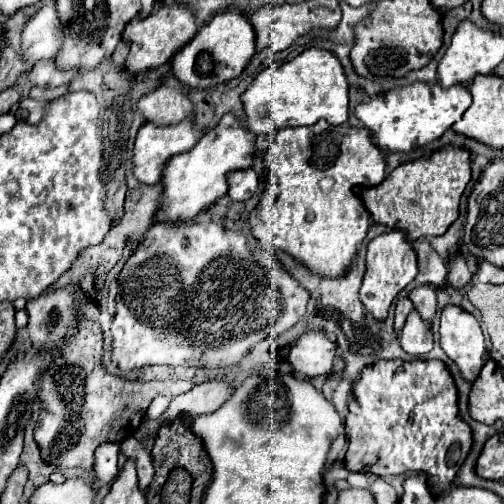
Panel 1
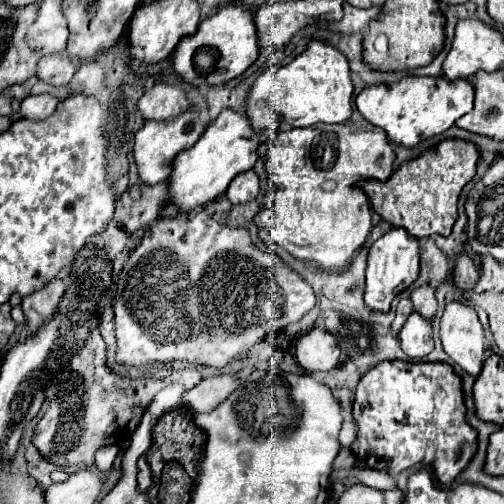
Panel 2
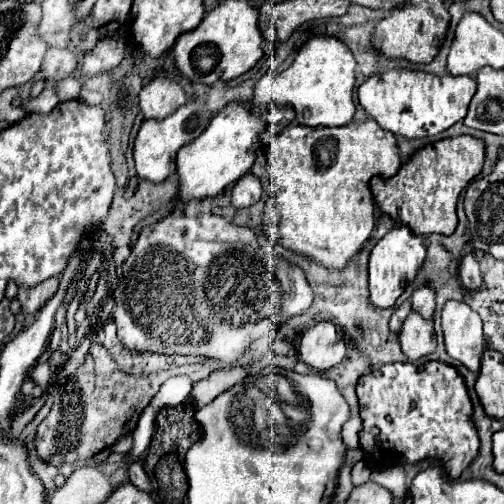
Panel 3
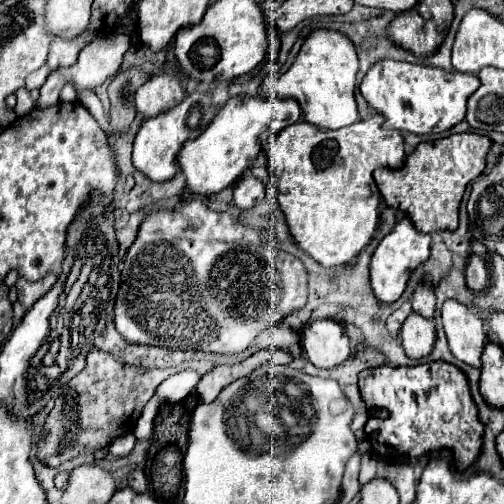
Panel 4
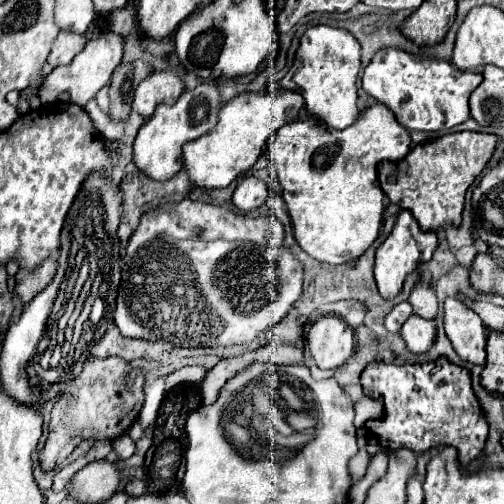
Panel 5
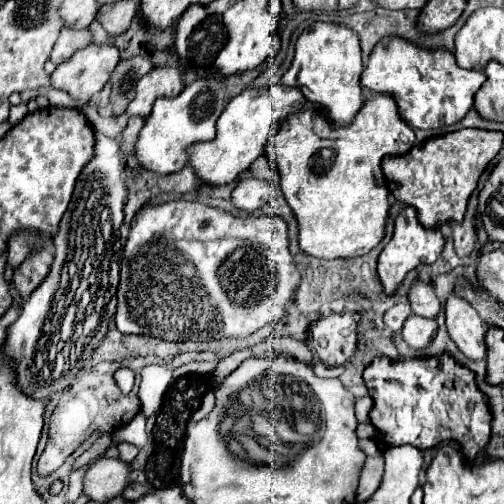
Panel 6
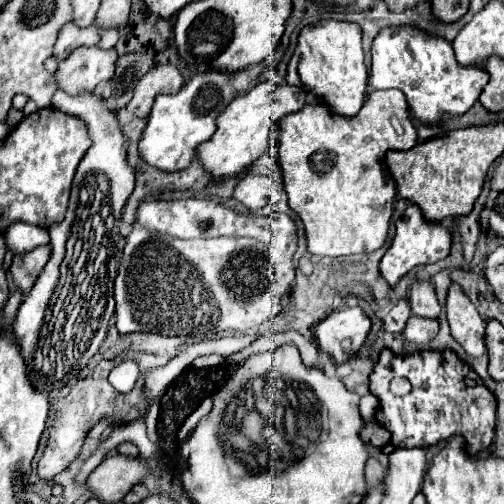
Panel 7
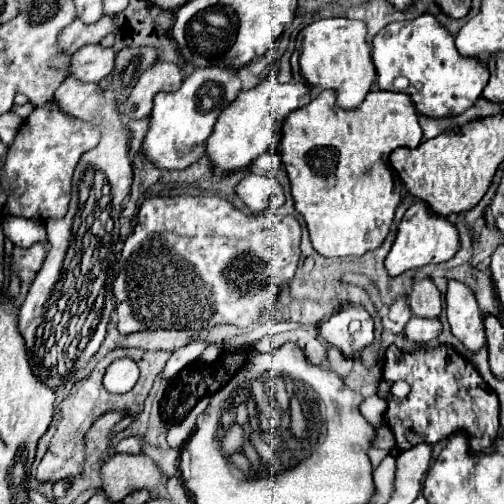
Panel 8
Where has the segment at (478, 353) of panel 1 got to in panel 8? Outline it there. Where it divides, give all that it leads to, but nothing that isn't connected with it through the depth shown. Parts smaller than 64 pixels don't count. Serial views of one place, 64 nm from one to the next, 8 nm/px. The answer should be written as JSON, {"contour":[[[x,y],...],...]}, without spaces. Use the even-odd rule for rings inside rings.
{"contour":[[[448,282],[446,292],[446,306],[448,306],[448,322],[452,328],[452,334],[472,352],[478,352],[486,344],[484,334],[484,314],[478,308],[474,292],[458,282]]]}

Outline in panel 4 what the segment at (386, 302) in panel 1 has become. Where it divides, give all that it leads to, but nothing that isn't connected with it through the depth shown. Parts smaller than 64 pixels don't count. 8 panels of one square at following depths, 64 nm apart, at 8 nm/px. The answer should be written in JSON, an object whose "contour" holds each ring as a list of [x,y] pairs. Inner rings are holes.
{"contour":[[[402,216],[398,220],[394,230],[378,244],[378,248],[372,256],[372,264],[370,264],[370,282],[372,282],[374,294],[380,302],[390,304],[402,296],[406,282],[410,278],[410,272],[428,260],[430,244],[432,244],[432,236],[418,232],[408,216]]]}

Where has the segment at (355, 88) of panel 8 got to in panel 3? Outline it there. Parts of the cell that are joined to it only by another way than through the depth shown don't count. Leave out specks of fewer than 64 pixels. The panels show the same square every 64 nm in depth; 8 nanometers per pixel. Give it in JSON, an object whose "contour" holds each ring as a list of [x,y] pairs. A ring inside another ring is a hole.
{"contour":[[[312,36],[296,54],[290,68],[284,72],[268,72],[254,90],[254,104],[262,102],[272,106],[292,104],[296,118],[306,126],[346,126],[352,122],[354,106],[354,70],[356,58],[350,48],[336,36]]]}

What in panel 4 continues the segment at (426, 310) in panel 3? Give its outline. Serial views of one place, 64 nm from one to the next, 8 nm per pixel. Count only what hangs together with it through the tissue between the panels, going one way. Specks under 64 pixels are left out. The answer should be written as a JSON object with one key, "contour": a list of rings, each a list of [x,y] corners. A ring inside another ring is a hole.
{"contour":[[[418,284],[412,298],[410,298],[410,304],[414,308],[416,314],[424,316],[424,318],[434,318],[434,310],[436,310],[436,294],[430,286],[424,286],[424,284]]]}

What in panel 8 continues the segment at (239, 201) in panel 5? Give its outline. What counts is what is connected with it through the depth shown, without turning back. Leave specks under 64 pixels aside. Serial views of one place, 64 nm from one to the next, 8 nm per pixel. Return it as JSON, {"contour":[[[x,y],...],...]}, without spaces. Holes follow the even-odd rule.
{"contour":[[[248,174],[236,186],[236,194],[254,214],[260,214],[264,210],[276,210],[286,202],[282,186],[272,176]]]}

